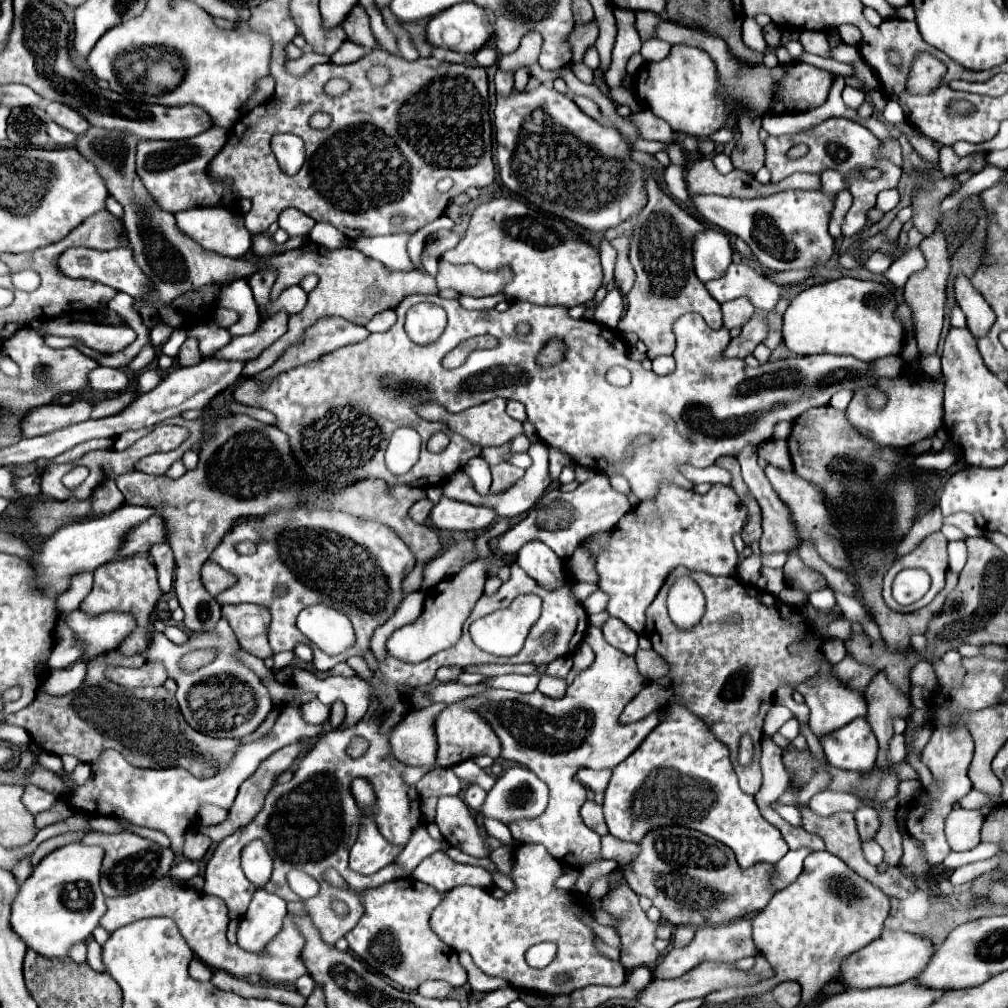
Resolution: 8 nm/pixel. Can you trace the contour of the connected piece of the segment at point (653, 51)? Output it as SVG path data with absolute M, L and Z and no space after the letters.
M648 39L642 43L642 57L646 63L654 63L654 61L662 61L664 57L668 57L670 47L664 45L664 41L660 39Z

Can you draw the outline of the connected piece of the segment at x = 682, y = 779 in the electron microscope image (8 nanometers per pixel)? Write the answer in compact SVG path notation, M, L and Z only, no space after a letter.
M670 703L666 707L666 721L662 721L654 731L644 739L644 743L622 763L612 769L610 785L604 793L604 819L614 835L620 841L640 843L642 837L658 827L680 825L688 829L696 829L724 845L728 845L736 853L736 861L740 867L752 867L760 861L776 863L780 861L788 845L782 833L768 823L754 801L752 795L746 795L740 785L736 771L730 761L730 749L710 731L708 725L702 723L698 715L694 715L688 707L680 703Z

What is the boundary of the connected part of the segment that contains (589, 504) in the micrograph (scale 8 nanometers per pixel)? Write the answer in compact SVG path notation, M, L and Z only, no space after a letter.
M598 473L592 479L580 483L578 489L574 489L570 493L564 493L558 489L544 493L544 497L536 503L534 509L530 509L526 513L526 517L520 523L498 539L498 551L516 553L516 551L520 551L520 547L524 543L528 543L532 539L540 539L560 559L568 559L576 551L576 547L584 543L584 539L588 539L596 531L606 531L606 529L616 527L616 523L630 509L632 509L632 505L628 501L628 497L614 491L610 487L608 479L602 473Z

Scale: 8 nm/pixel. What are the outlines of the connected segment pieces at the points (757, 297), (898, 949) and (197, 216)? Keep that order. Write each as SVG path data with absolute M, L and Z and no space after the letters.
M732 263L720 279L706 283L706 289L718 303L748 295L756 309L772 311L780 301L784 287L774 285L764 275L758 275L746 263Z
M906 931L898 933L884 933L864 949L852 953L848 959L844 959L842 975L840 979L848 989L870 989L870 987L892 987L900 985L908 979L914 979L924 971L924 967L930 963L936 947L926 935L914 935Z
M196 207L196 209L186 209L176 213L176 223L182 233L192 237L196 243L200 243L204 249L216 251L220 255L228 257L238 257L244 255L250 249L250 233L244 227L242 215L236 211L230 211L226 207Z

